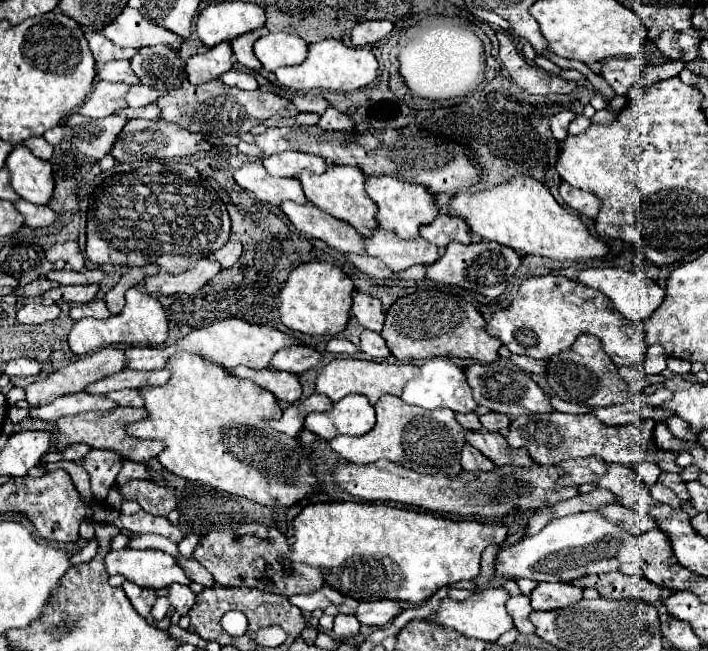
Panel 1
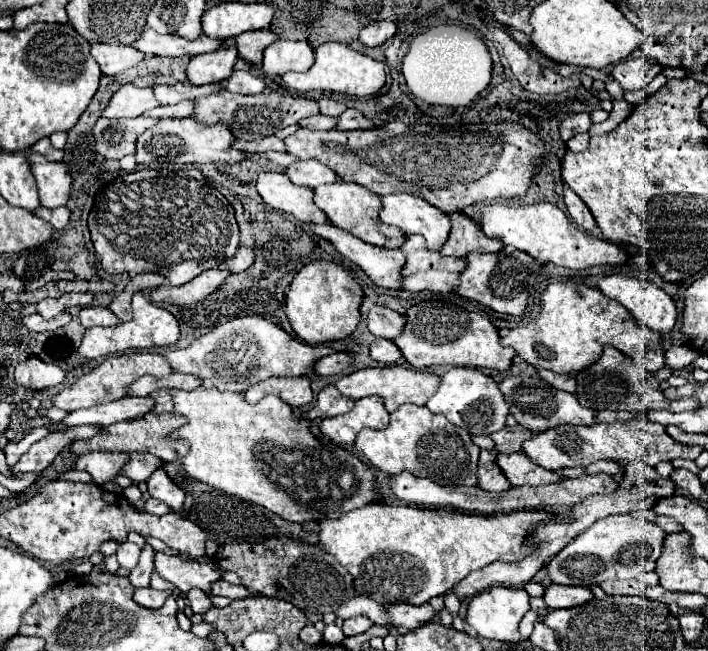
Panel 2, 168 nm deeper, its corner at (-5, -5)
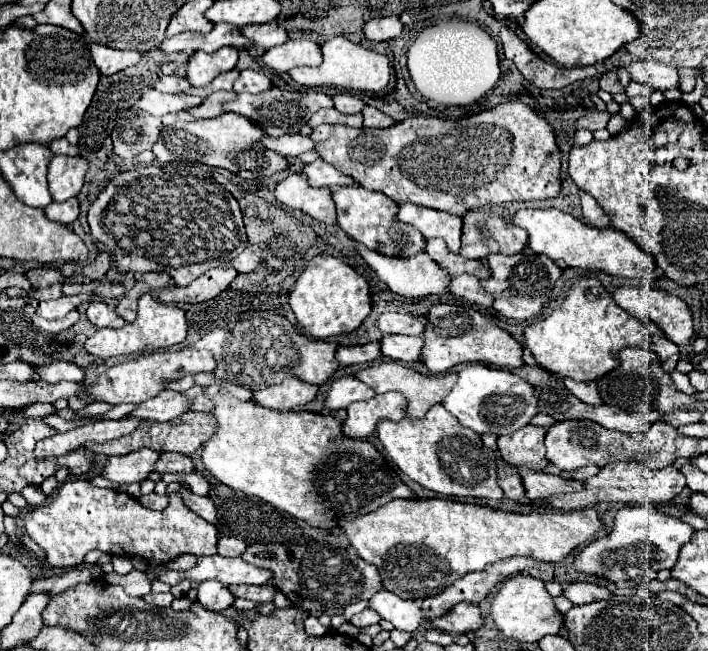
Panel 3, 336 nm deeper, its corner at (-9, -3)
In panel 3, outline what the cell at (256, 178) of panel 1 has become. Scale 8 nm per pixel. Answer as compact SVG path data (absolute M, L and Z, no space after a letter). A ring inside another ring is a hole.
M291 173L275 187L275 197L289 209L299 209L323 223L335 223L335 205L331 191L309 187L303 173Z

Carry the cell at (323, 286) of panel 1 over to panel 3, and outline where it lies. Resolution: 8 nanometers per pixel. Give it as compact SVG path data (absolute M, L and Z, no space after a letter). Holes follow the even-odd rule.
M317 255L295 281L295 289L289 293L289 305L305 335L327 339L355 331L371 311L371 295L367 281L347 263L331 255Z

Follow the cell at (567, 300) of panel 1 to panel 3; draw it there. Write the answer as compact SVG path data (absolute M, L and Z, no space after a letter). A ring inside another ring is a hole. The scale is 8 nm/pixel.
M579 279L567 291L565 301L543 321L531 323L523 331L523 347L531 351L537 363L561 377L575 381L593 381L617 367L617 353L623 347L643 347L657 353L661 367L669 373L679 361L679 349L653 323L641 323L621 309L599 279Z

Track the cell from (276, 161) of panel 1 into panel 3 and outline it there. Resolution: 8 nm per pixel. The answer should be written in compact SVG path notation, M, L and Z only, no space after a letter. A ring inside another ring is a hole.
M317 159L309 165L303 167L303 173L307 175L307 183L311 187L329 187L329 189L337 189L343 185L353 185L355 181L347 175L343 175L341 171L337 171L333 165Z

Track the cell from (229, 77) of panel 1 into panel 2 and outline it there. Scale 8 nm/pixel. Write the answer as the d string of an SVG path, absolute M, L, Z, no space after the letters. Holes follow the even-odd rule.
M233 71L233 75L227 79L225 85L227 85L227 91L241 93L241 95L255 95L265 89L265 81L247 71Z

